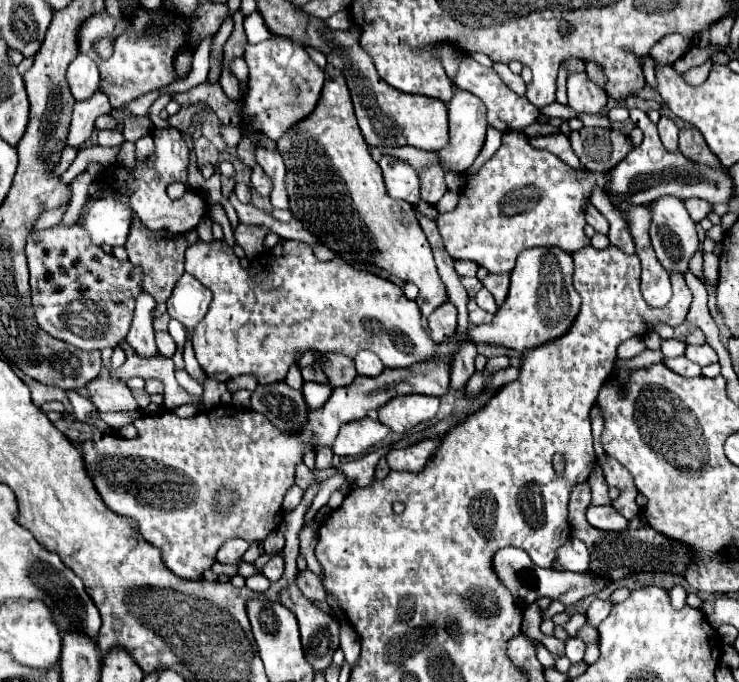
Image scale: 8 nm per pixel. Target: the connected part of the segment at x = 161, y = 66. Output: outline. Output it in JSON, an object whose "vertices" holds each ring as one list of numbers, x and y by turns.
{"vertices":[[214,2,198,6,198,10,194,12,194,16,190,20,178,18,166,10,150,12,150,10,140,8,138,12,134,12,134,20,128,20,130,30,126,34,120,34,114,38,114,42,112,42,114,52,108,60,104,60,94,52,94,44,96,44,96,40,112,36,116,22,106,12,102,12,98,16,92,16,80,28,80,52,90,56,96,62,100,76,102,76,102,90,108,94,112,108,122,108,142,94,148,94,152,90,160,90,160,88,172,84,176,80,174,58,176,58,178,50,186,44,186,40,190,36,202,40,204,36,216,34,220,24,226,20,226,16,228,16,228,6,214,4]]}

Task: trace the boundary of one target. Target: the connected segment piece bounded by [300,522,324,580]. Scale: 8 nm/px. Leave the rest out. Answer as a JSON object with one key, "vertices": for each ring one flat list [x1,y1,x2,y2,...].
{"vertices":[[312,522,312,524,308,524,308,526,302,528,302,532,300,532,300,556,306,558,306,562,308,562,308,570,312,570,320,580,324,580,324,574,320,572,322,568,318,566,318,560,316,560,316,556,314,556,316,532,318,532,316,522]]}

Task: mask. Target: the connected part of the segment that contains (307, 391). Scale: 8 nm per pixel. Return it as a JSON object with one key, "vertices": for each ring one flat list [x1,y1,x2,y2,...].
{"vertices":[[304,382,302,394,304,394,304,400,306,400,310,412,316,412,316,410,320,410,326,404,326,400,332,394,332,388,329,385,316,382]]}

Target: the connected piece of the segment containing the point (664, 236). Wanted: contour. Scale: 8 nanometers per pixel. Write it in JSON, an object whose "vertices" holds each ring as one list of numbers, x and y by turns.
{"vertices":[[660,196,658,200,654,200,650,204,650,212,652,212,650,238,652,238,652,246,656,250,656,256,658,256,660,264,668,272,680,272,680,274,684,274,688,270,690,256,698,248,696,228,694,228,694,222,692,222,686,206,684,206,684,200,676,198,676,196]]}

